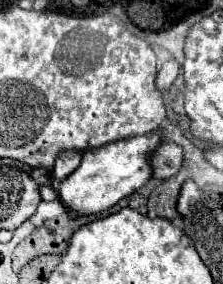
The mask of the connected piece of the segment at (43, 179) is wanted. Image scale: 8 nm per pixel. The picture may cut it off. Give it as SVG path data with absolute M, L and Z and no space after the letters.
M35 166L35 168L31 168L31 170L29 170L29 176L31 176L31 180L37 182L37 184L49 184L49 182L55 180L55 178L53 178L53 170L49 170L49 168L45 168L45 166Z

